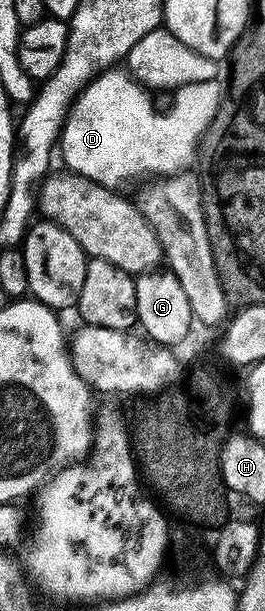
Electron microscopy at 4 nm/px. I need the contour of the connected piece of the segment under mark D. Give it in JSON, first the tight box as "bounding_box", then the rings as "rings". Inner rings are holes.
{"bounding_box":[60,67,202,187],"rings":[[[111,67],[99,73],[70,106],[70,115],[62,127],[60,157],[62,153],[65,168],[107,187],[118,187],[125,177],[137,173],[173,175],[185,170],[186,164],[195,160],[202,132],[194,131],[192,135],[192,125],[178,123],[178,108],[173,104],[164,113],[157,113],[149,96],[121,68]]]}

